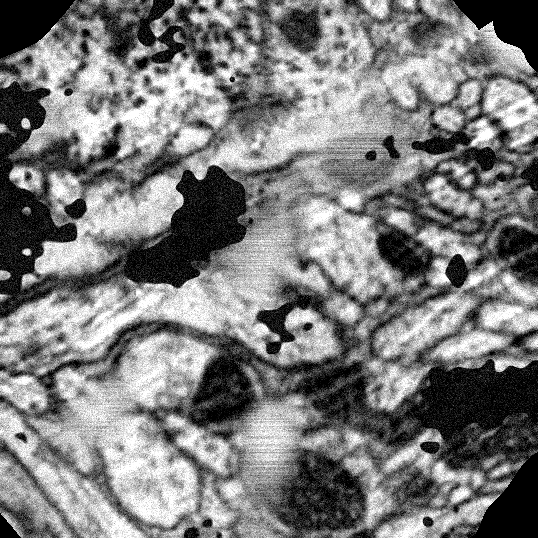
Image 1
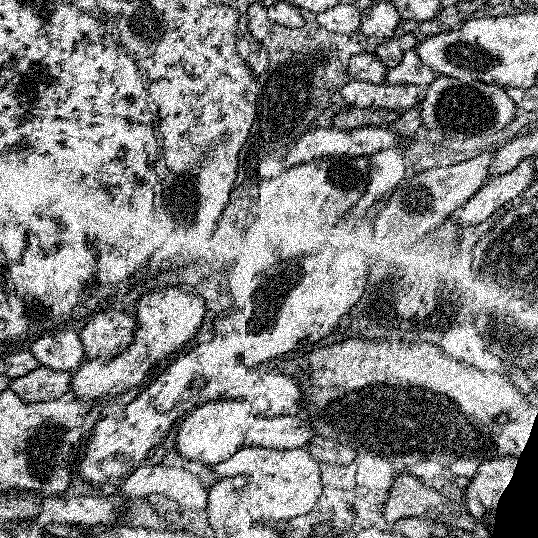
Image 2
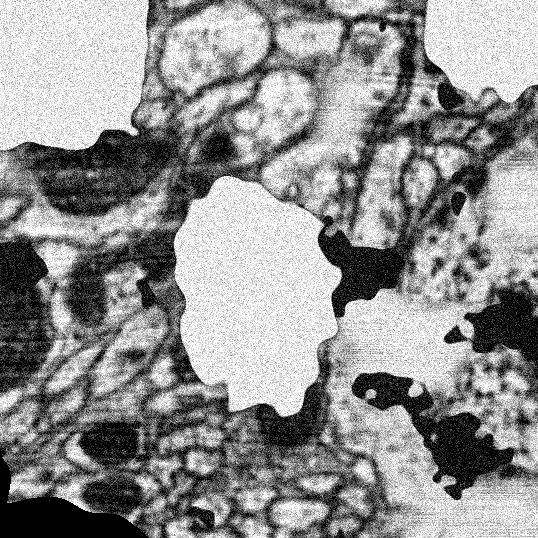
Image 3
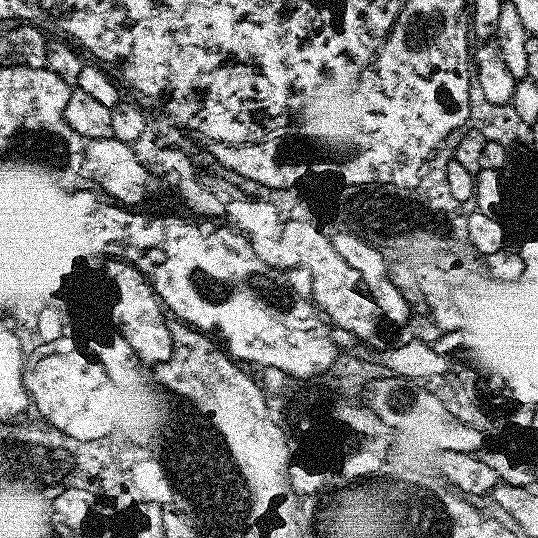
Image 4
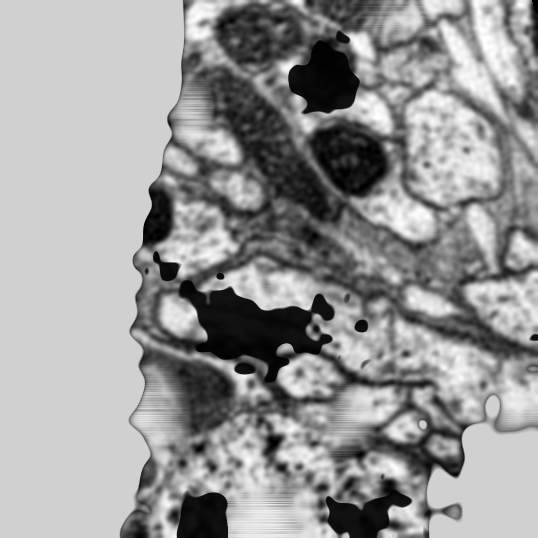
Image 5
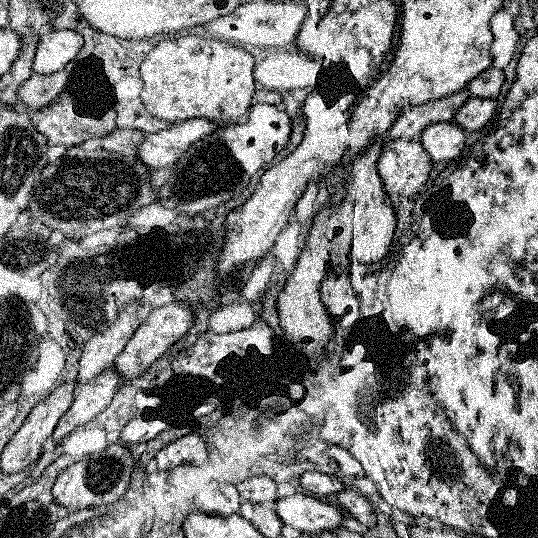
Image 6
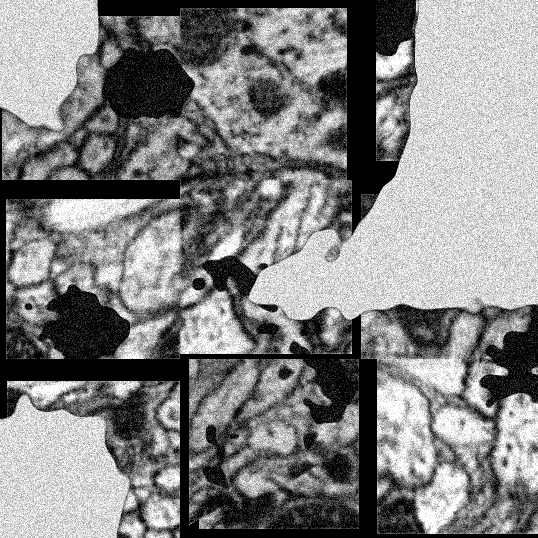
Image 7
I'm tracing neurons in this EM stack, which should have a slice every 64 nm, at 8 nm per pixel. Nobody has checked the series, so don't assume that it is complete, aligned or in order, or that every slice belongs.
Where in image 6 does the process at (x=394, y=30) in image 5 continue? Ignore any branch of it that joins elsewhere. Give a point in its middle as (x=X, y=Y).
(x=41, y=91)

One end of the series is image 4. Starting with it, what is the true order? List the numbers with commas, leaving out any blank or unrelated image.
4, 2, 3, 1, 6, 7, 5

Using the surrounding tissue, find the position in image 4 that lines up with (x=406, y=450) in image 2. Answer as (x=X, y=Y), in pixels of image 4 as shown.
(x=185, y=489)

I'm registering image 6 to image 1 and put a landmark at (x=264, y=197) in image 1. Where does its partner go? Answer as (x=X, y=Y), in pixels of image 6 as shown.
(x=322, y=334)

